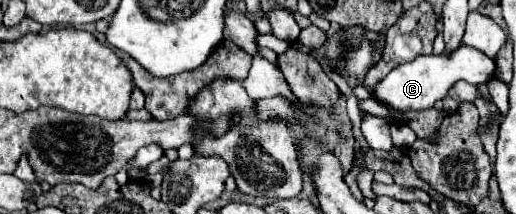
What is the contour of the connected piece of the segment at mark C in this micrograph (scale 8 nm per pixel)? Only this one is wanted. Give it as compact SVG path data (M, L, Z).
M460 46L452 56L440 54L428 54L428 56L418 56L412 62L400 64L396 66L392 72L388 72L386 78L382 78L374 88L372 88L372 96L394 108L400 112L408 112L408 110L428 110L434 106L436 100L446 98L448 90L458 82L458 80L466 80L474 86L478 84L486 84L492 76L494 76L494 60L490 60L486 54L482 54L476 48L470 46Z

